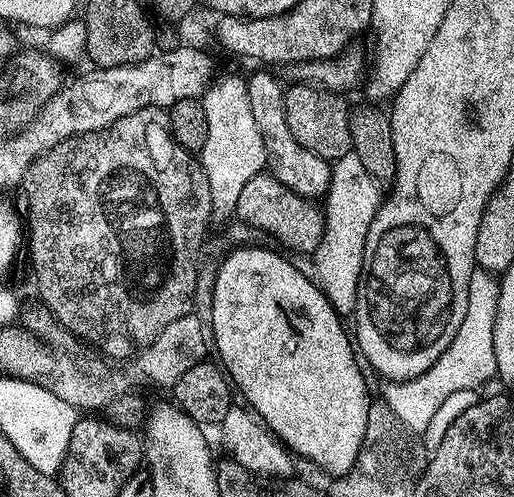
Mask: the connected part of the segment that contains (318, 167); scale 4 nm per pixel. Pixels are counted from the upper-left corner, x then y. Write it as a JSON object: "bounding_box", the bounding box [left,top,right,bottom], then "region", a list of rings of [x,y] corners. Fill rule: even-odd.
{"bounding_box":[245,69,333,200],"region":[[[257,69],[253,76],[245,79],[247,85],[247,97],[251,101],[251,114],[255,116],[255,125],[259,125],[259,133],[265,142],[265,153],[267,156],[268,170],[276,179],[283,181],[283,185],[287,185],[287,189],[291,189],[295,193],[299,193],[308,199],[318,200],[324,196],[329,190],[329,182],[331,181],[331,173],[333,172],[330,160],[319,157],[315,153],[311,153],[307,149],[303,149],[303,145],[299,145],[299,141],[295,141],[295,133],[291,133],[291,129],[287,125],[287,113],[285,112],[285,87],[275,76],[272,70]]]}

